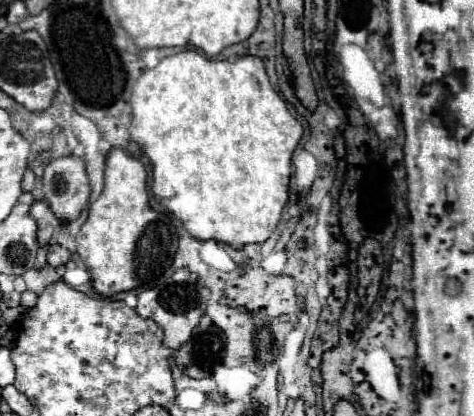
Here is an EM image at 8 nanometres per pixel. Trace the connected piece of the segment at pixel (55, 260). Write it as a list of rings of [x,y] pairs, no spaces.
[[[52,245],[52,247],[48,249],[48,255],[46,255],[48,265],[52,265],[52,267],[60,267],[60,265],[64,265],[68,259],[70,259],[70,253],[68,253],[64,247],[60,247],[60,245]]]

